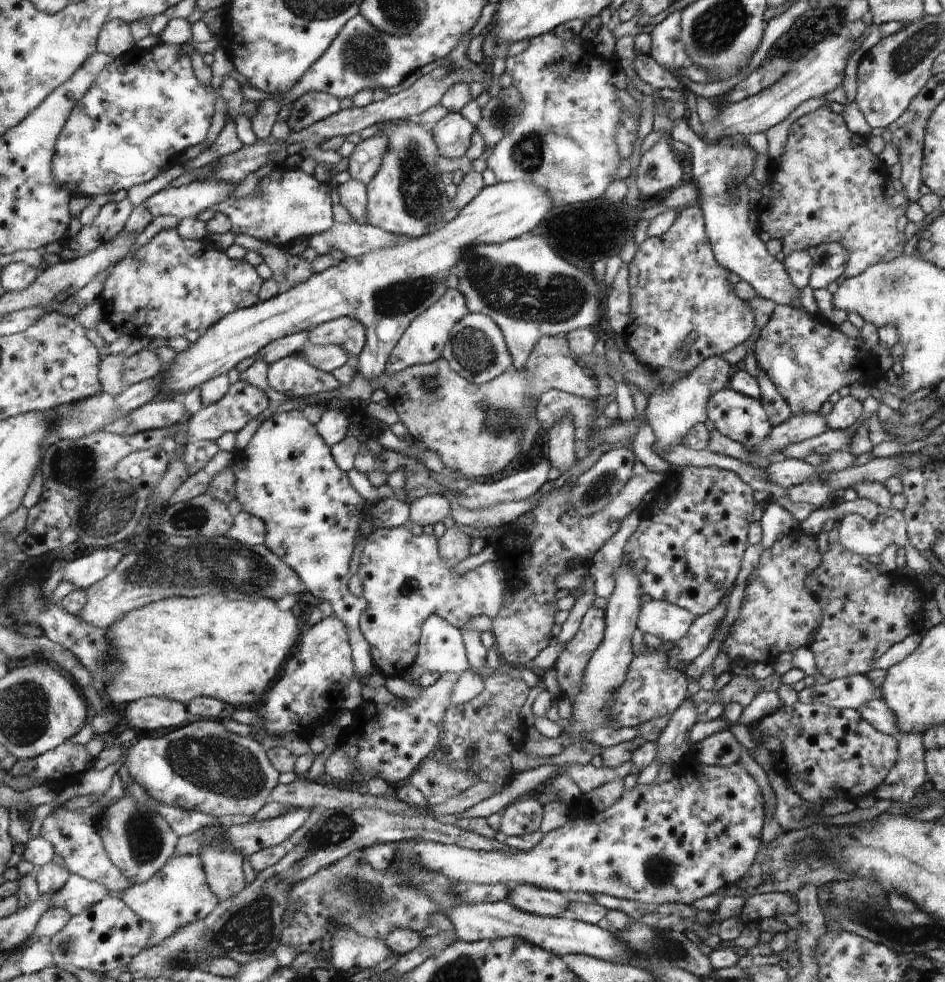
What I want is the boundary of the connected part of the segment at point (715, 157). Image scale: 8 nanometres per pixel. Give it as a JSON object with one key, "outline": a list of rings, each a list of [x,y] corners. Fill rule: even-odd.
{"outline":[[[687,117],[676,119],[670,132],[675,140],[680,140],[689,146],[689,160],[692,162],[693,181],[698,188],[698,205],[703,209],[707,237],[714,248],[716,262],[724,270],[732,271],[754,288],[756,295],[775,302],[777,305],[789,305],[792,300],[798,300],[801,290],[791,281],[787,267],[776,260],[766,249],[758,233],[750,226],[748,218],[748,192],[746,178],[752,175],[753,153],[744,144],[736,144],[731,137],[715,143],[704,142],[689,127]]]}

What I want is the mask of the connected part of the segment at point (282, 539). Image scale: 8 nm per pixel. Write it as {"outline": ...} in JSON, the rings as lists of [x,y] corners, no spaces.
{"outline":[[[293,410],[282,414],[274,414],[258,426],[258,430],[242,454],[232,465],[238,481],[236,490],[238,500],[244,511],[257,516],[266,526],[264,545],[275,552],[296,574],[303,579],[306,595],[312,595],[320,601],[327,600],[332,606],[332,614],[343,619],[350,635],[351,654],[354,661],[354,674],[361,683],[368,681],[374,670],[370,656],[369,644],[359,627],[359,618],[367,606],[364,597],[350,594],[348,590],[348,572],[350,560],[358,538],[358,526],[362,520],[364,498],[352,488],[348,473],[340,470],[332,457],[331,446],[324,442],[316,426],[310,424],[302,412]]]}

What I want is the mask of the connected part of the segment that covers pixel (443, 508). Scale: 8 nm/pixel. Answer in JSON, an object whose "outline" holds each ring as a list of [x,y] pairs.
{"outline":[[[443,494],[425,496],[410,505],[409,524],[419,526],[435,525],[450,513],[450,503]]]}

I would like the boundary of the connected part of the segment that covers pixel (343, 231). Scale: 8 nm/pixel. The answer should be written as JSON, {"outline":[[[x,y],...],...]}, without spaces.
{"outline":[[[351,221],[349,223],[336,222],[327,233],[315,234],[309,240],[309,246],[314,248],[318,255],[338,250],[346,257],[358,258],[376,248],[394,246],[399,240],[393,233],[386,232],[382,228]]]}

